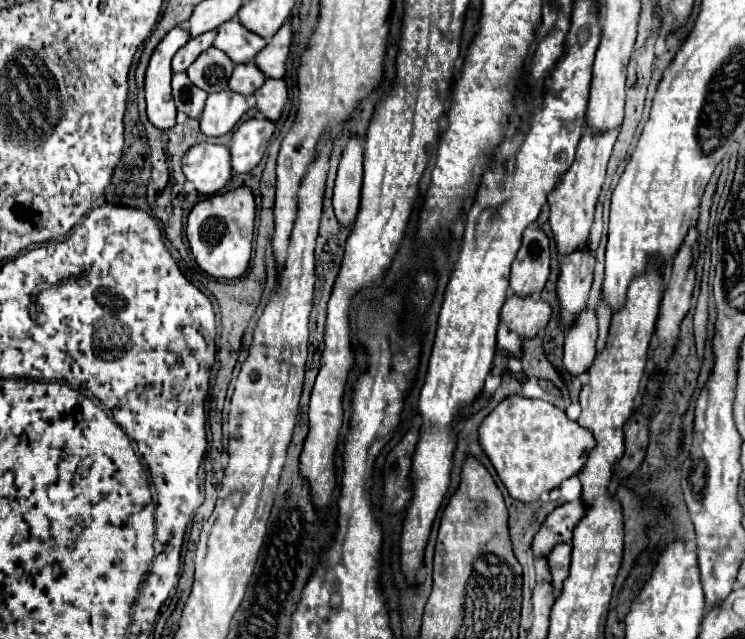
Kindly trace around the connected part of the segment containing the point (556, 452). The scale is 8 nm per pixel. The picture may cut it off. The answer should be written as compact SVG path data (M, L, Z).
M507 396L479 426L479 442L489 460L493 462L507 492L521 502L533 502L543 492L551 492L553 488L559 488L563 480L579 474L587 462L589 450L595 446L593 434L577 422L569 420L561 408L553 406L551 402L533 400L525 396Z

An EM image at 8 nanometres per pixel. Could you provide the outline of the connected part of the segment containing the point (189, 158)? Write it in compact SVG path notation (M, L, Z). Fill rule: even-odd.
M197 144L183 156L181 170L199 194L211 196L223 190L231 178L229 150L219 144Z

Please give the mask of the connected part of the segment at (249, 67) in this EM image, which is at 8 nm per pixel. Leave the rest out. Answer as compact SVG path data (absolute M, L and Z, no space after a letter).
M253 62L237 64L229 78L229 90L243 96L251 96L263 82L265 82L265 74Z

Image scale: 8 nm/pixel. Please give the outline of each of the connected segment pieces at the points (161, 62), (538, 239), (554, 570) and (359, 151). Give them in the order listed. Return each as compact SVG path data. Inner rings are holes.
M173 28L155 48L145 72L145 100L147 100L147 118L159 130L169 130L175 126L173 98L171 98L171 58L175 52L185 46L189 36L183 28Z
M531 224L523 232L523 242L511 266L511 288L515 294L539 294L549 278L551 246L547 234Z
M561 542L557 544L551 554L547 556L547 564L551 570L551 586L553 594L559 594L563 588L563 580L569 576L569 566L571 566L571 544Z
M353 134L343 150L333 192L335 216L343 226L351 226L359 212L361 184L363 184L363 146L361 138Z

